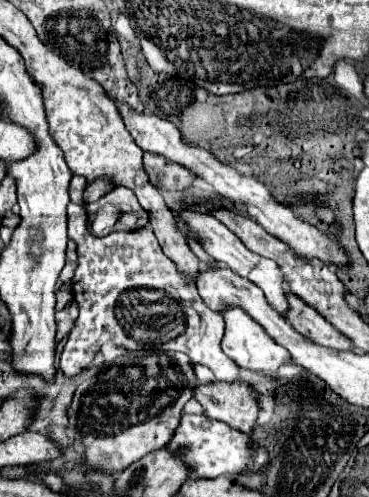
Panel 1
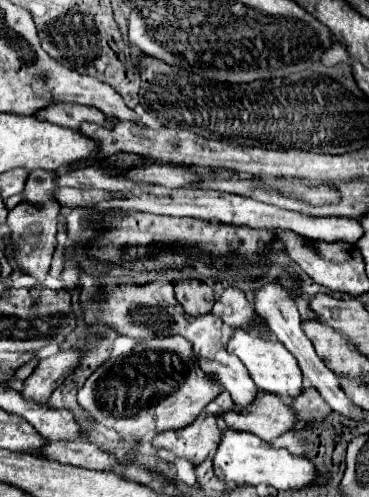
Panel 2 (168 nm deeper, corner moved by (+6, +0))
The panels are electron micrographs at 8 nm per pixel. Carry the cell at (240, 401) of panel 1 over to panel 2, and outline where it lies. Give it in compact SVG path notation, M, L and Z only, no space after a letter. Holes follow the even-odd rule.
M264 394L256 408L236 406L232 412L222 416L226 426L240 432L252 432L258 438L270 442L284 432L292 430L296 424L296 410L282 402L278 396Z

